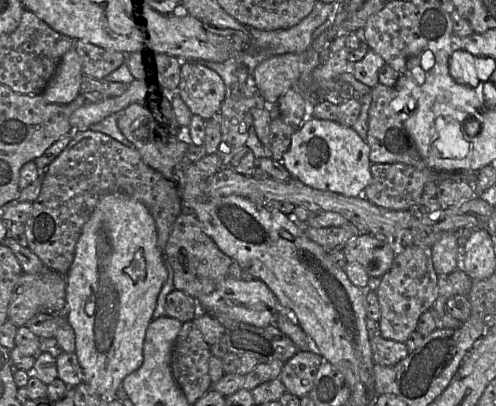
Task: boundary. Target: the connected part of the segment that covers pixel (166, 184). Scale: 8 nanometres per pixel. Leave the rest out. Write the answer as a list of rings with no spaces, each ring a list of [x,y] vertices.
[[[89,129],[74,130],[68,145],[41,171],[40,176],[41,190],[36,200],[32,202],[32,211],[24,223],[27,247],[47,268],[63,276],[66,276],[72,265],[81,230],[103,196],[109,193],[123,193],[142,203],[154,220],[157,245],[161,251],[166,246],[175,220],[183,211],[182,200],[175,183],[149,167],[133,146],[125,146],[103,133]]]

